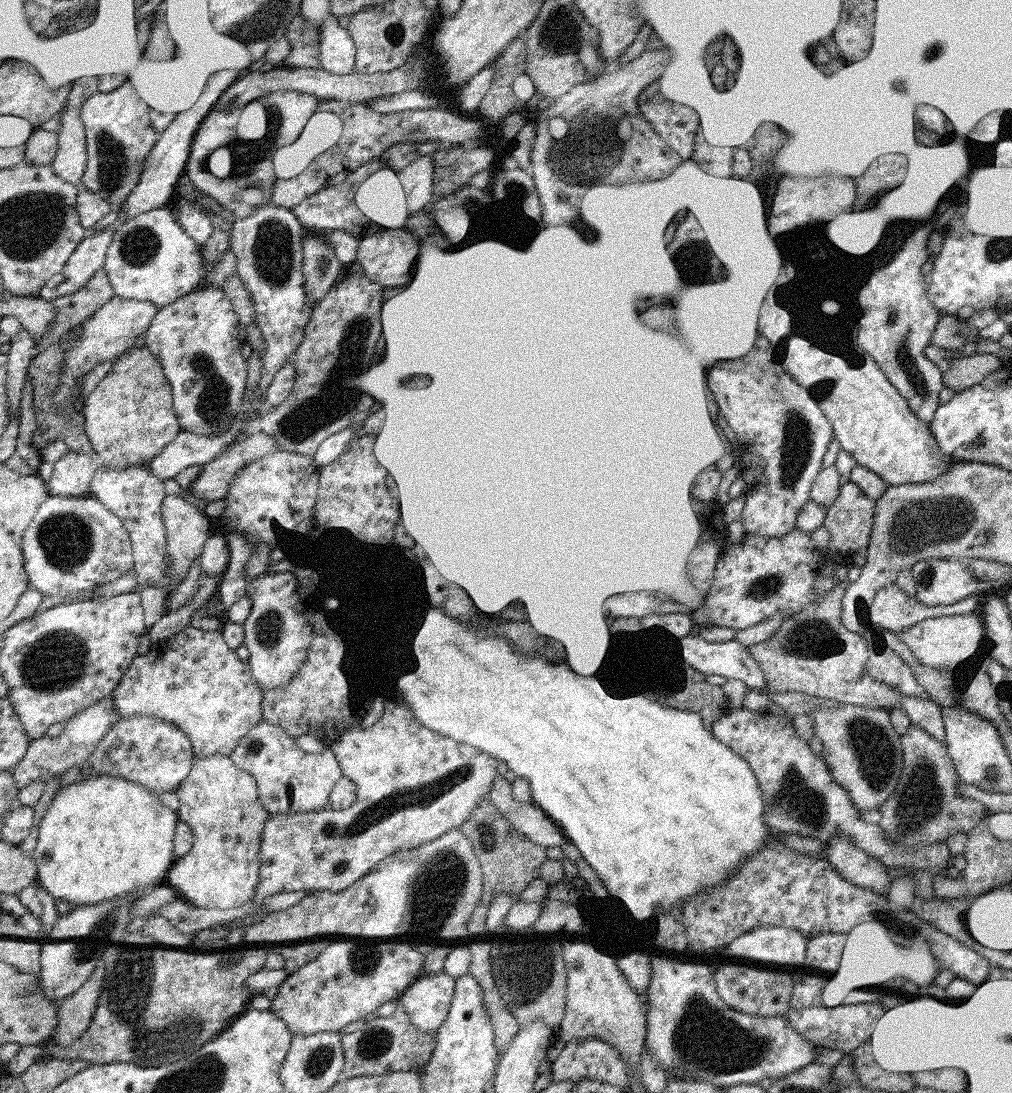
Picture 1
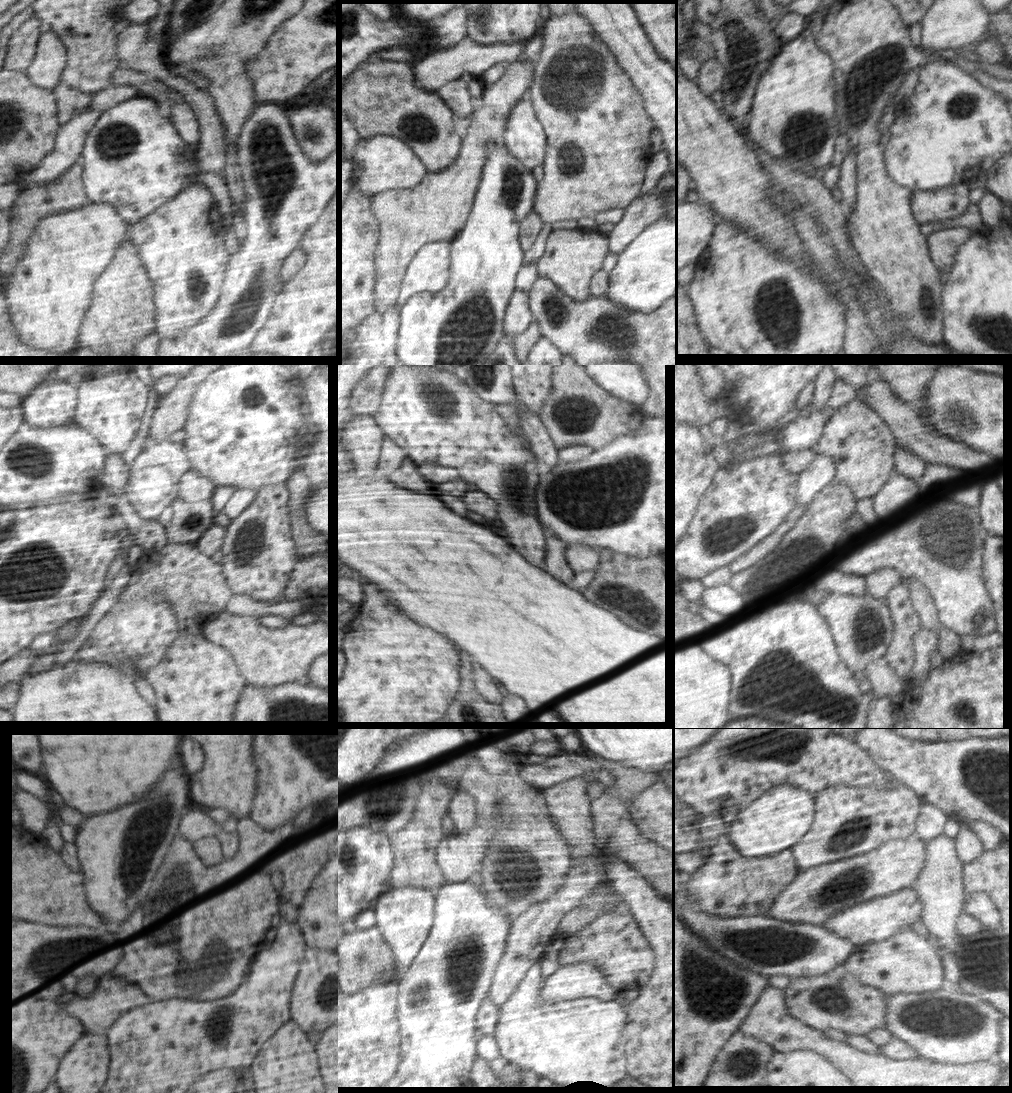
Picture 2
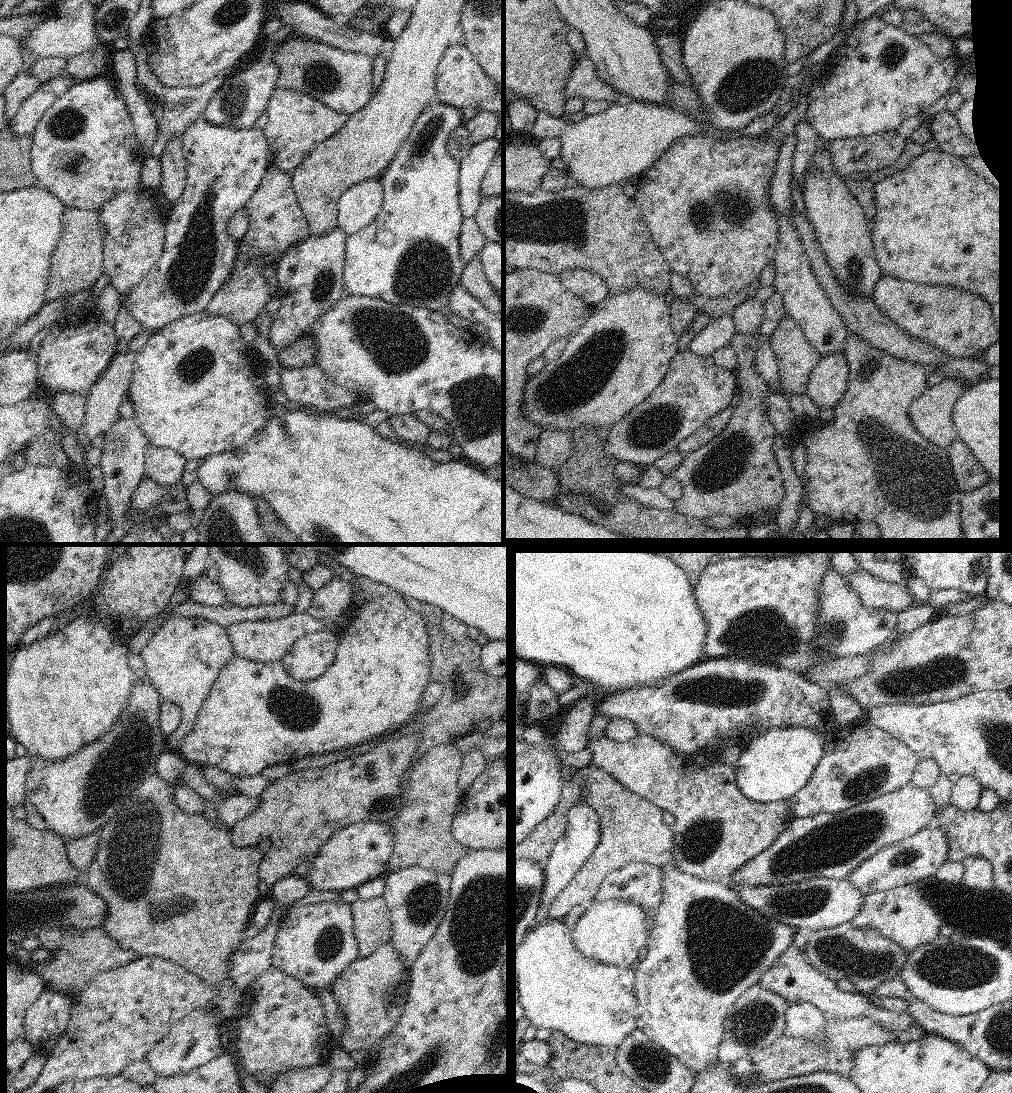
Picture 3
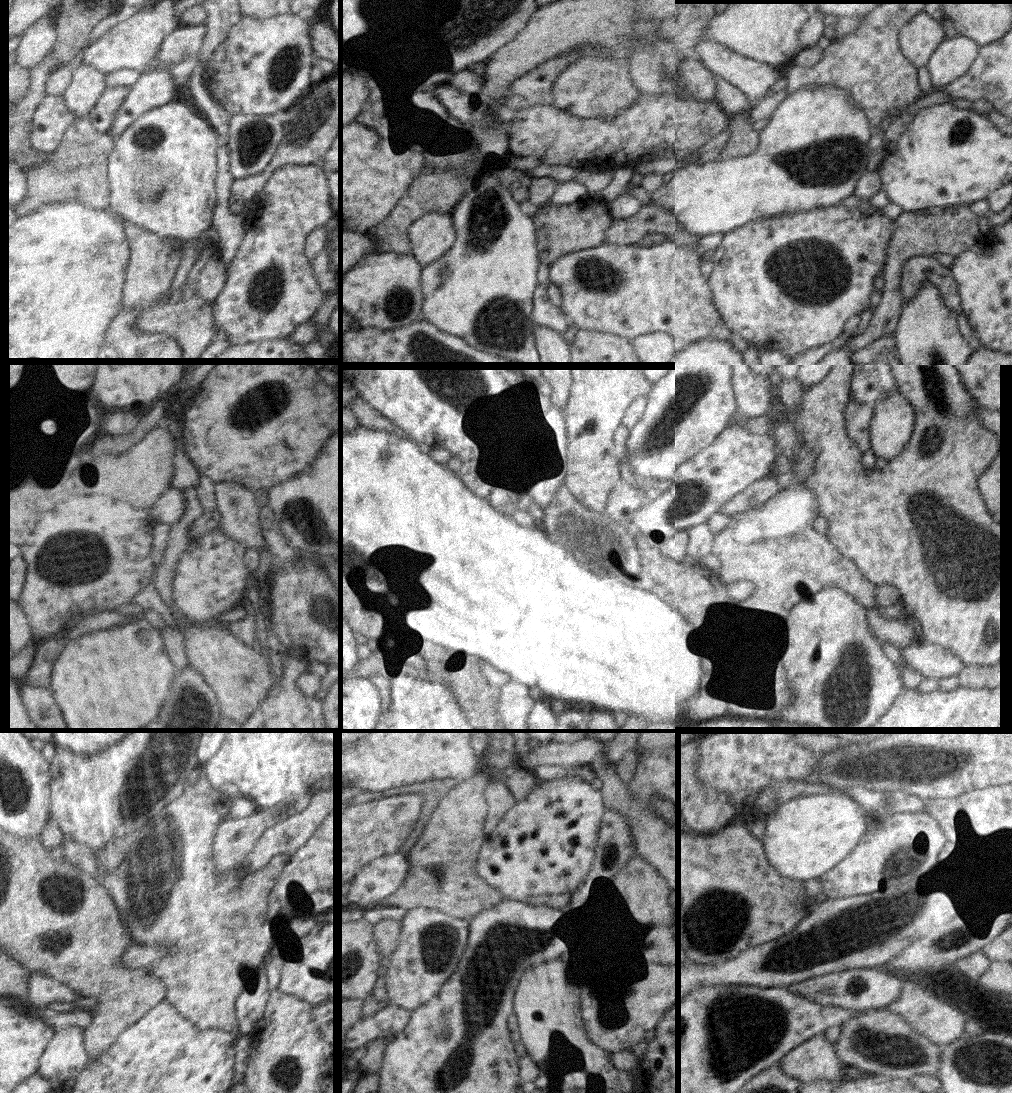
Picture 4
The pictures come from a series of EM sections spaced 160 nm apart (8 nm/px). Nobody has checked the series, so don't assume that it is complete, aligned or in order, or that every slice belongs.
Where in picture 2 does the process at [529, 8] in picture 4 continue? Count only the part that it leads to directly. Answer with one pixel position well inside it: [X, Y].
[511, 8]

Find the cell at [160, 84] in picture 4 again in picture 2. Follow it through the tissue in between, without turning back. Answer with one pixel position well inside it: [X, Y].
[72, 138]

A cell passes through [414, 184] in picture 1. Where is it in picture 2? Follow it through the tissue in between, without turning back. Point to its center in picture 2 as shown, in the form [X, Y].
[470, 59]

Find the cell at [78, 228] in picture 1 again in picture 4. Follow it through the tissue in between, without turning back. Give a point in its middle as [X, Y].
[52, 120]

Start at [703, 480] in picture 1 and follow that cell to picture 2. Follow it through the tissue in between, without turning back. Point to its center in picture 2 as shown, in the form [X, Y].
[597, 330]

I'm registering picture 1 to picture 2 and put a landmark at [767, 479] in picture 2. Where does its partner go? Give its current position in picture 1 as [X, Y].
[780, 547]

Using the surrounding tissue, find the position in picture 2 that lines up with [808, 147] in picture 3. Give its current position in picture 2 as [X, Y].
[877, 205]

